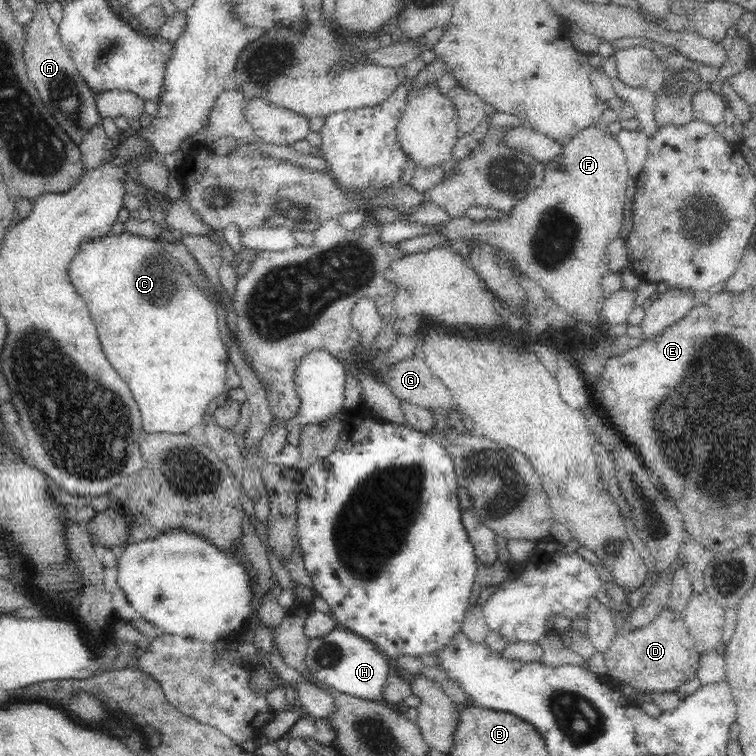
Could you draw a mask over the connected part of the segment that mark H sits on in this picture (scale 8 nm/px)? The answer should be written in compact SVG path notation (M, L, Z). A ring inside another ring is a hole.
M339 627L320 638L311 639L304 658L309 681L313 679L317 684L326 684L341 694L372 702L381 701L382 687L392 670L392 662L371 642Z

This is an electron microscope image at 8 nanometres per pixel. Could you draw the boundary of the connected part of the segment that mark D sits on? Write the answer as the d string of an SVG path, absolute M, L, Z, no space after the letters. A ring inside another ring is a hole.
M664 608L650 624L640 630L624 630L616 634L604 654L607 674L619 684L627 684L639 692L676 693L682 684L697 678L699 654L688 632L682 614Z

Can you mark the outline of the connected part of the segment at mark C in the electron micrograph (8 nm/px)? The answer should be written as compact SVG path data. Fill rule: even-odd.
M122 232L120 235L114 233L92 240L92 242L84 242L80 246L80 250L75 254L72 262L70 262L67 272L70 282L79 297L86 302L96 330L98 330L98 338L102 344L102 352L110 362L110 366L116 370L116 374L128 384L130 394L140 410L140 418L142 418L142 430L144 434L164 433L164 434L186 434L188 430L196 426L205 424L207 406L212 400L219 398L225 391L226 381L226 353L222 347L222 338L218 332L218 317L216 317L216 308L207 296L194 286L194 283L188 278L186 271L178 264L178 261L170 254L161 244L149 238L134 235L132 233Z

